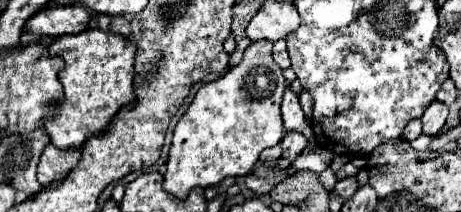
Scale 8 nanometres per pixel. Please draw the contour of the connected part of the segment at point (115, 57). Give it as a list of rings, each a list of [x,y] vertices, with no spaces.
[[[94,28],[56,38],[50,44],[50,54],[60,56],[66,62],[64,70],[58,72],[58,80],[64,86],[64,98],[60,100],[60,114],[46,118],[44,128],[54,146],[80,148],[86,138],[100,134],[120,108],[134,104],[136,44],[128,42],[124,36]]]

